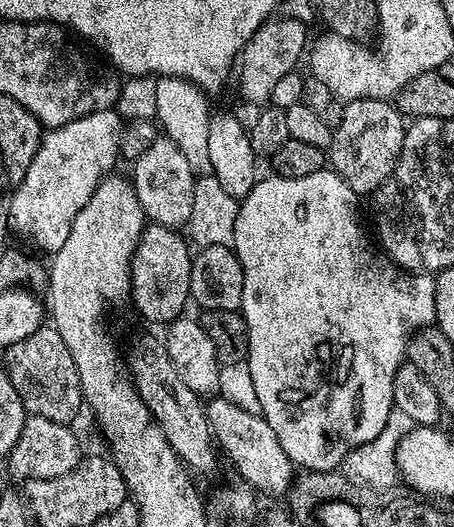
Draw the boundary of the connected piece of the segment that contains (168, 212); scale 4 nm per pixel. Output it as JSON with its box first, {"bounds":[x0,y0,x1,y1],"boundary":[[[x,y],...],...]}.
{"bounds":[130,136,197,230],"boundary":[[[157,136],[154,144],[142,152],[142,156],[131,167],[130,181],[149,223],[165,226],[171,230],[187,227],[193,209],[194,186],[197,177],[192,174],[189,162],[182,156],[174,140]]]}

